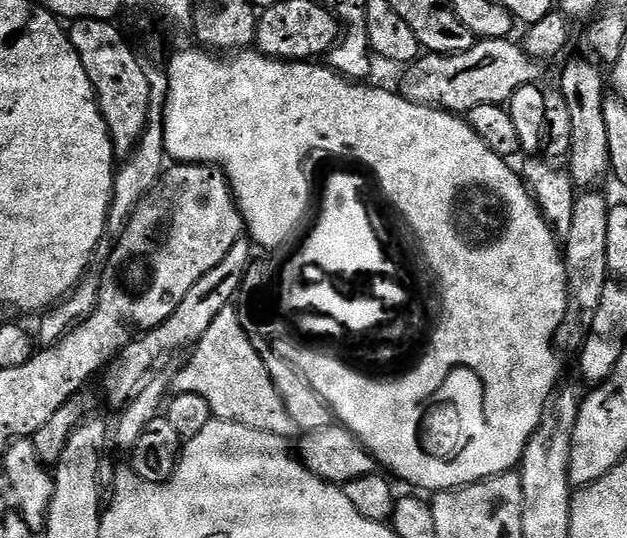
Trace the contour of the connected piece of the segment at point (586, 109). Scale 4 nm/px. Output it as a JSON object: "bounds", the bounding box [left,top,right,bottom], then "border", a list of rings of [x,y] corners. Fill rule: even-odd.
{"bounds":[560,59,611,189],"border":[[[586,59],[572,60],[563,69],[560,84],[562,96],[568,101],[568,113],[572,116],[572,145],[568,156],[568,170],[570,178],[582,189],[593,188],[605,175],[611,174],[608,128],[604,126],[604,101],[608,94],[608,79],[597,62]]]}

